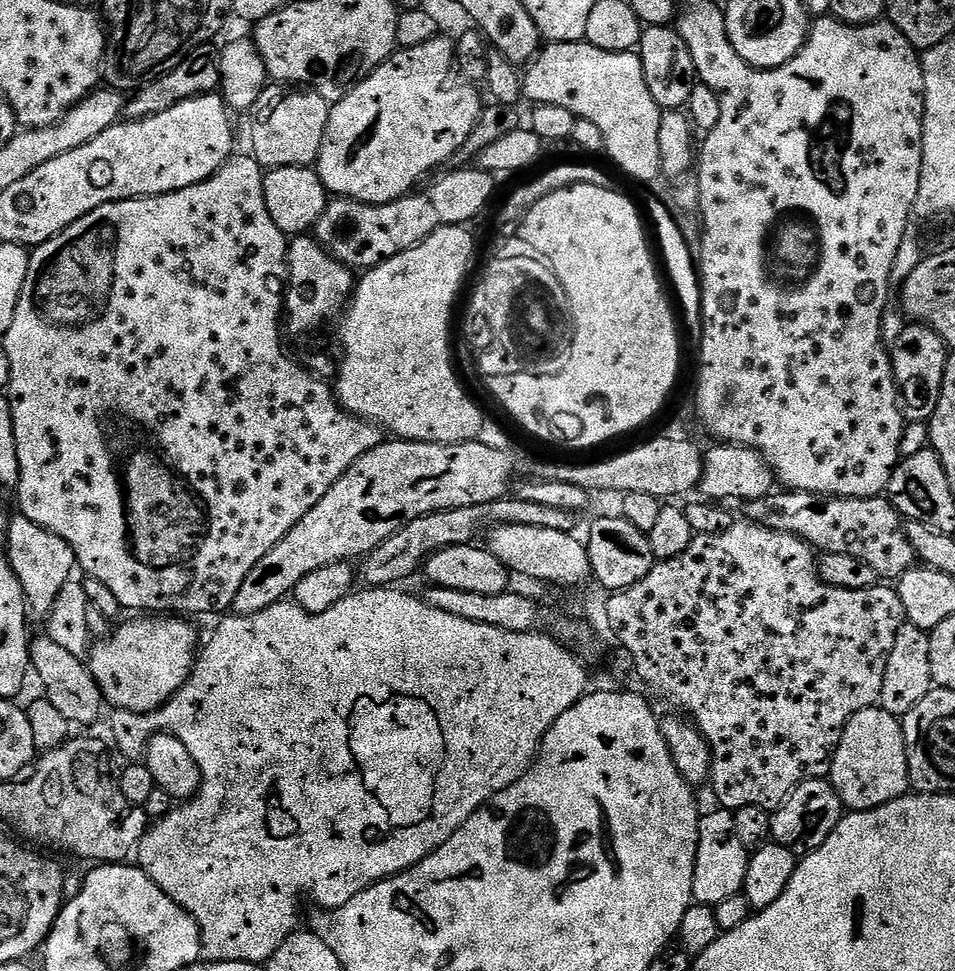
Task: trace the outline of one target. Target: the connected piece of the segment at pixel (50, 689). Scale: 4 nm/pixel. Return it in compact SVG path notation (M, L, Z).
M46 634L29 643L29 665L44 688L43 693L51 704L59 710L71 724L84 726L94 723L105 707L106 701L92 676L89 665L79 656L59 646Z

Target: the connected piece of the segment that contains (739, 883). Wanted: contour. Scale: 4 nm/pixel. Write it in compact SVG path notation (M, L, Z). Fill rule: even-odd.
M728 810L705 811L700 817L698 854L694 862L694 890L692 899L698 904L717 905L726 898L741 895L746 882L749 853L738 838L738 826L734 826L732 812Z

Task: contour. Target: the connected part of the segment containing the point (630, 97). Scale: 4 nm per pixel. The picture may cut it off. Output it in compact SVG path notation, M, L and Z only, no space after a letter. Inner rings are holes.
M587 42L579 44L554 44L549 43L547 46L541 47L537 52L535 60L527 65L526 71L523 73L524 96L532 99L533 105L549 104L550 106L566 106L566 110L570 110L570 114L574 114L577 120L585 120L586 122L594 122L594 126L598 126L598 130L602 130L602 138L604 139L604 152L609 156L622 171L628 176L633 176L636 180L648 184L651 180L661 179L660 170L660 147L658 146L658 130L660 129L660 117L662 110L658 106L658 102L654 102L654 94L650 94L650 86L646 86L646 74L642 70L642 62L639 55L635 51L629 52L611 52L610 50L596 49L594 45Z

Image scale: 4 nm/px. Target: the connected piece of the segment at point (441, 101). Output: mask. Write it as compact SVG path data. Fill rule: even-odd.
M437 34L430 42L422 42L422 46L393 52L391 58L382 62L361 84L355 84L331 105L318 161L320 180L329 193L361 200L363 204L388 204L409 195L427 172L451 161L458 146L470 138L470 130L474 130L482 111L480 96L471 83L448 84L452 72L454 74L455 59L453 41Z

